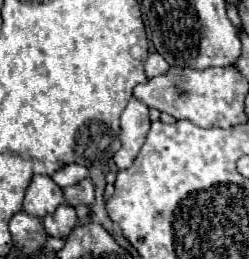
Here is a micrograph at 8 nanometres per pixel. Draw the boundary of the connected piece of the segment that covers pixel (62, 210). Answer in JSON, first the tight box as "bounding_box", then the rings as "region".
{"bounding_box":[43,204,79,238],"region":[[[61,204],[55,214],[43,218],[43,226],[45,226],[47,234],[53,238],[67,238],[75,230],[77,224],[79,224],[77,212],[69,204]]]}

